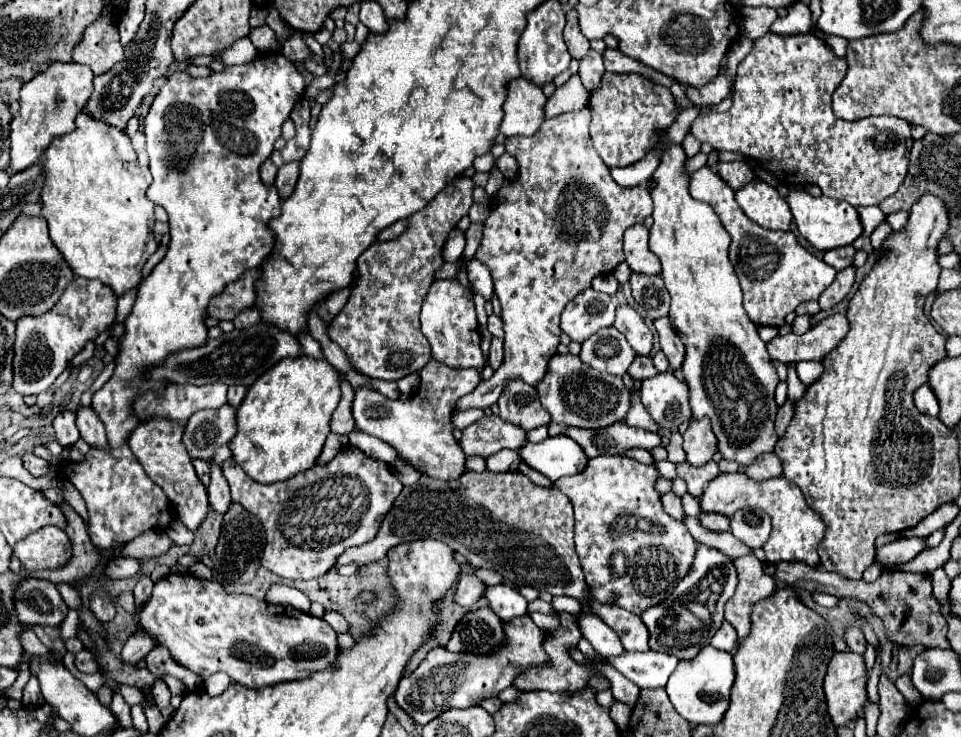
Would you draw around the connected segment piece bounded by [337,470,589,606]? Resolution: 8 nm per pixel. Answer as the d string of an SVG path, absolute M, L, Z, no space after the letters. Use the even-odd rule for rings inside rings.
M489 470L465 472L459 480L449 480L449 482L421 476L417 484L401 490L393 508L387 512L375 540L363 544L363 546L345 550L343 556L339 556L337 564L355 562L361 568L361 566L367 566L371 562L377 562L377 560L385 558L387 550L391 550L393 546L407 542L407 532L441 532L439 540L451 548L457 548L457 552L463 554L467 558L467 562L473 564L473 568L495 570L501 576L505 576L507 582L511 582L515 586L533 586L533 588L521 588L521 594L529 602L537 600L539 592L543 592L543 590L553 594L553 596L557 596L557 594L571 596L571 598L579 600L583 606L587 602L589 586L585 582L583 570L579 566L579 558L575 554L575 544L573 544L573 506L571 506L571 500L567 500L555 488L543 488L543 486L533 484L519 470L503 472L503 474L495 474ZM493 538L495 538L495 548L493 548L493 544L489 548L487 542Z

